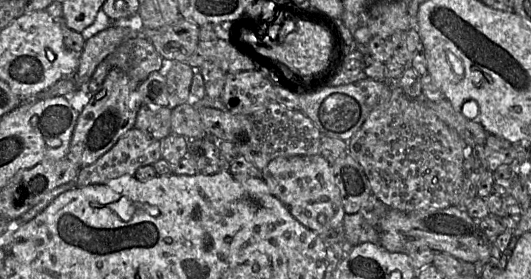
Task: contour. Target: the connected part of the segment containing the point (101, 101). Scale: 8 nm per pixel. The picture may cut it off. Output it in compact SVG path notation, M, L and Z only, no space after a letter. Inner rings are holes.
M111 69L101 89L92 95L80 112L65 158L80 168L90 165L109 151L127 131L135 127L137 113L143 105L138 90L139 84L122 70Z

